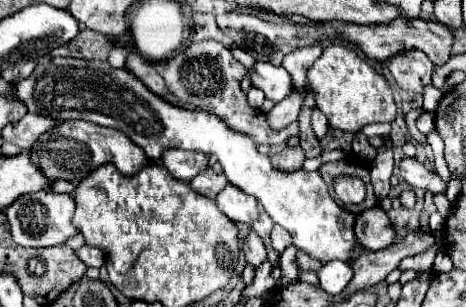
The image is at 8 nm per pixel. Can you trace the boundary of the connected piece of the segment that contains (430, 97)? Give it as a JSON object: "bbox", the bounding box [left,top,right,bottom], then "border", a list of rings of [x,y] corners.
{"bbox":[422,85,442,111],"border":[[[428,85],[426,89],[426,109],[422,109],[422,111],[436,111],[436,107],[438,107],[438,99],[442,99],[442,91],[440,89],[436,89],[434,85]]]}

